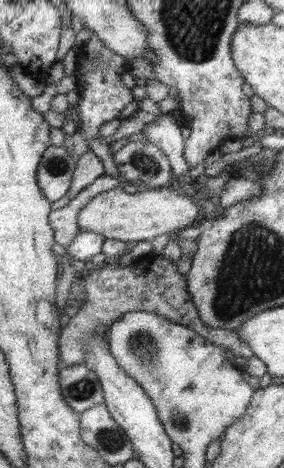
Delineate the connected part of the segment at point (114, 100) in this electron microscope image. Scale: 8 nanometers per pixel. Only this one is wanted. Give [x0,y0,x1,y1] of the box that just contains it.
[63,31,131,156]

